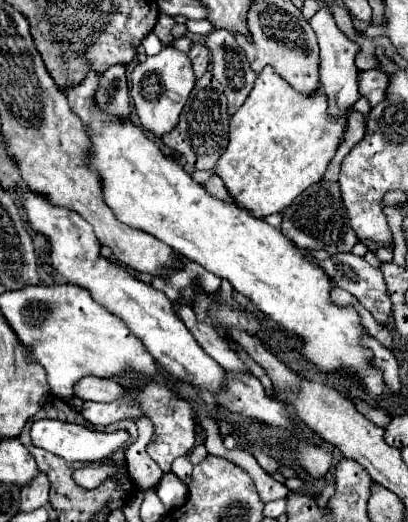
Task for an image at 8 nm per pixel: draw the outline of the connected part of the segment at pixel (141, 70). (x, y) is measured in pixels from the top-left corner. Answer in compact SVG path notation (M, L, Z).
M163 46L163 50L155 56L147 56L145 62L139 62L131 72L131 98L137 108L137 116L141 128L151 130L155 136L163 136L173 130L179 122L179 114L195 86L195 74L191 70L191 60L185 52L179 52L171 46Z

